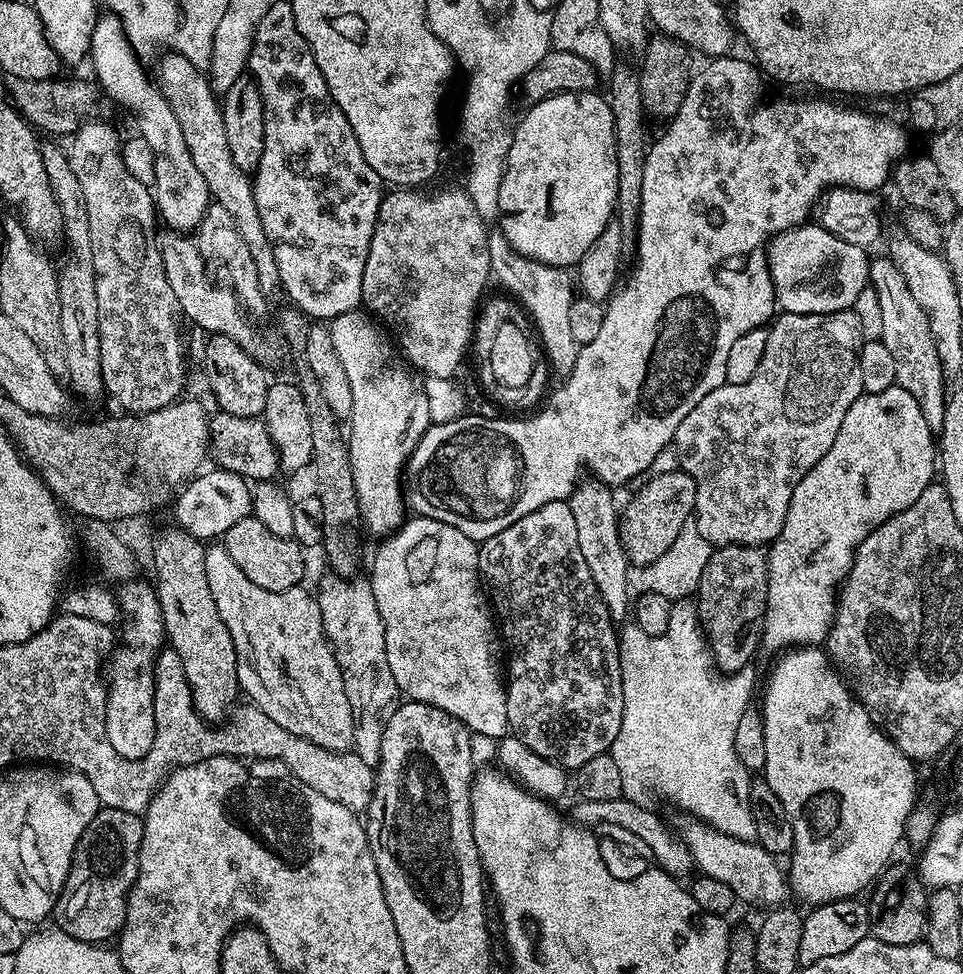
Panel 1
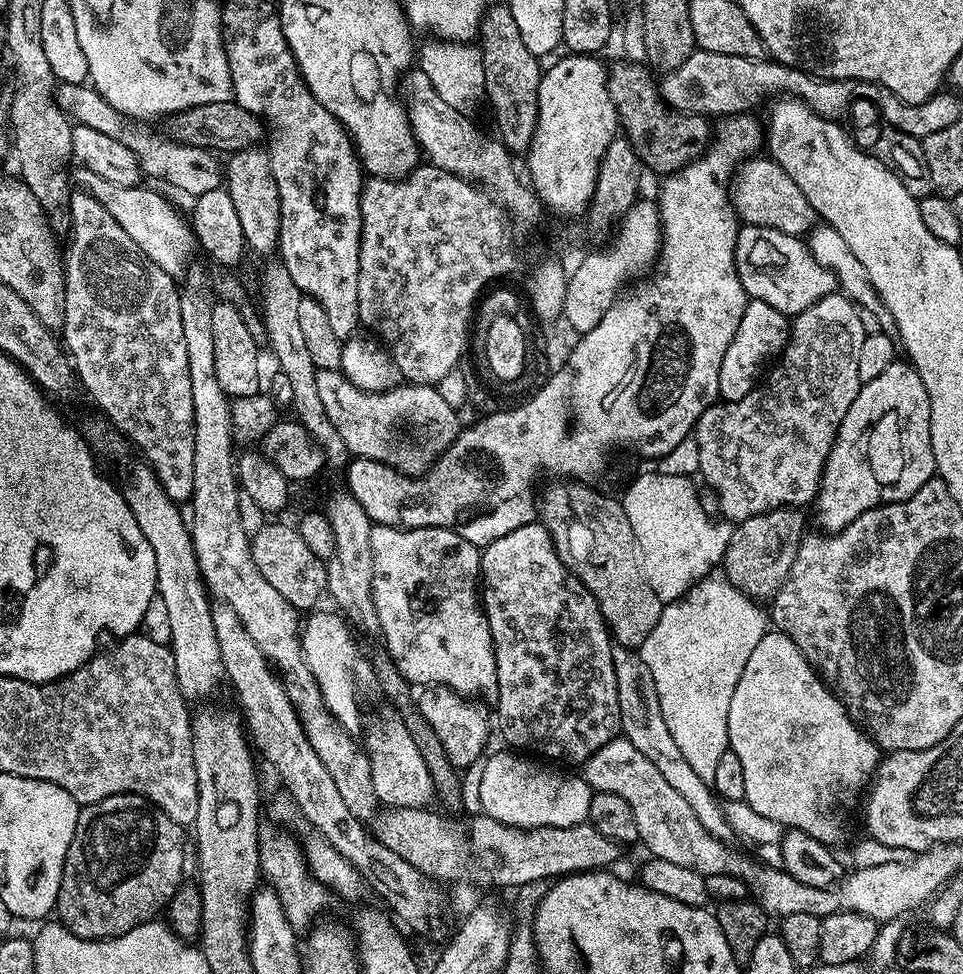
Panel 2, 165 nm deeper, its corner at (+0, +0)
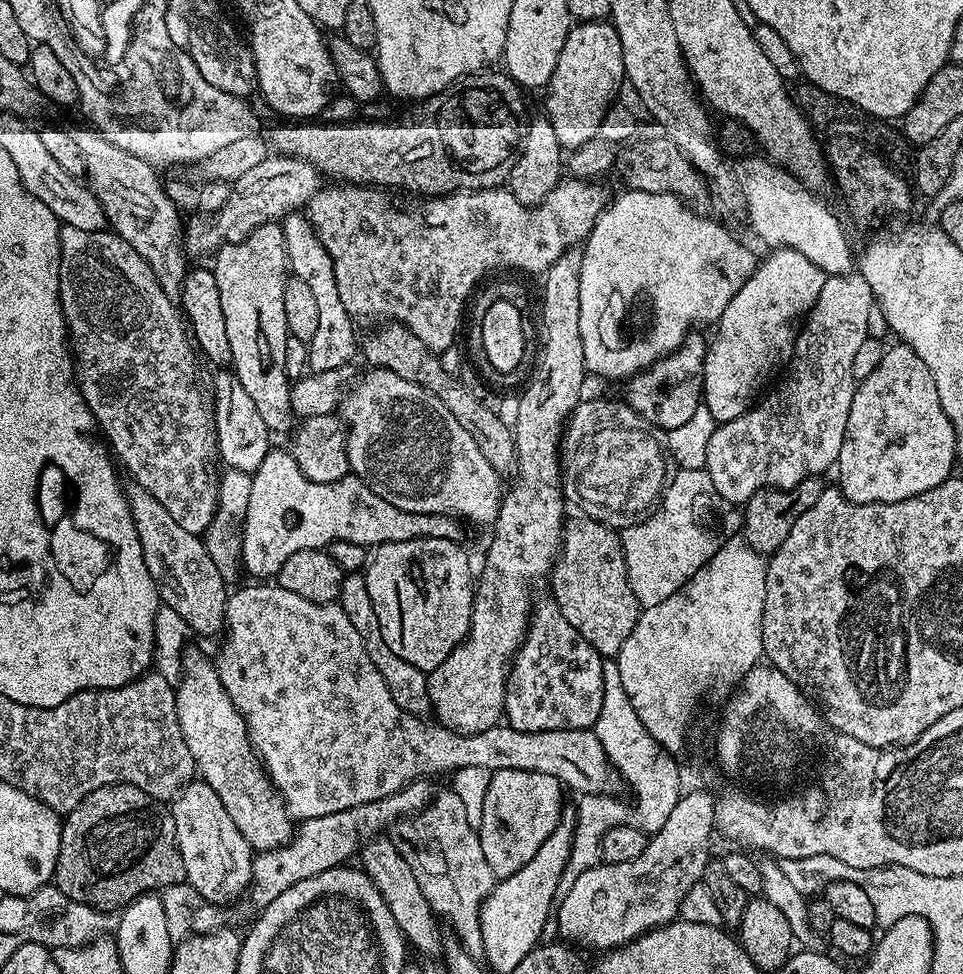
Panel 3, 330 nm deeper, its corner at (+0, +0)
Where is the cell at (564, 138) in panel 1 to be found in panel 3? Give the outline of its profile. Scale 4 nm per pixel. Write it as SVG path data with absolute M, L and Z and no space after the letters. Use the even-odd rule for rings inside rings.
M607 19L573 23L562 54L558 54L558 66L554 66L543 108L554 134L558 134L561 149L571 150L599 137L602 118L625 84L622 42L618 42L616 27Z

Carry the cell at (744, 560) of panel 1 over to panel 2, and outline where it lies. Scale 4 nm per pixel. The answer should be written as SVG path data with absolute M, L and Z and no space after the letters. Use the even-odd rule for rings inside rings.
M775 508L766 514L754 514L754 518L746 518L739 521L728 534L728 545L722 561L724 576L730 578L733 586L738 590L742 590L742 594L746 594L751 600L757 602L771 601L772 597L776 595L776 592L784 584L789 570L794 566L796 548L806 535L804 514L798 508Z

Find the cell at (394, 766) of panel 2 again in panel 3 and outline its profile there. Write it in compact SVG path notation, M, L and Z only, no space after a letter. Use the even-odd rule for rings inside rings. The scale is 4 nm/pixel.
M451 790L437 791L428 807L399 821L394 828L395 835L402 843L399 845L402 858L414 870L414 878L418 878L418 886L422 894L426 894L426 902L430 902L433 912L453 928L455 939L469 954L480 958L484 955L482 944L482 926L480 911L486 898L492 893L494 877L490 870L490 862L486 862L486 854L482 854L482 842L477 828L470 826L470 818L466 818L466 806L462 806L462 798Z

